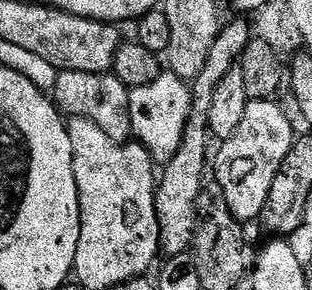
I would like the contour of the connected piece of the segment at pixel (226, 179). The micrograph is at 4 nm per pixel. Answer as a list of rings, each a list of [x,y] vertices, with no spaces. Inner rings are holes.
[[[247,101],[244,108],[244,120],[240,120],[240,128],[230,138],[221,143],[218,150],[218,159],[213,159],[212,174],[216,179],[216,185],[222,191],[222,199],[226,201],[230,213],[238,219],[239,223],[254,222],[261,216],[265,201],[268,200],[268,194],[272,189],[272,182],[276,179],[276,174],[280,166],[284,163],[284,158],[288,156],[289,150],[294,146],[296,133],[294,126],[290,123],[290,118],[277,106],[278,102],[271,101]]]

